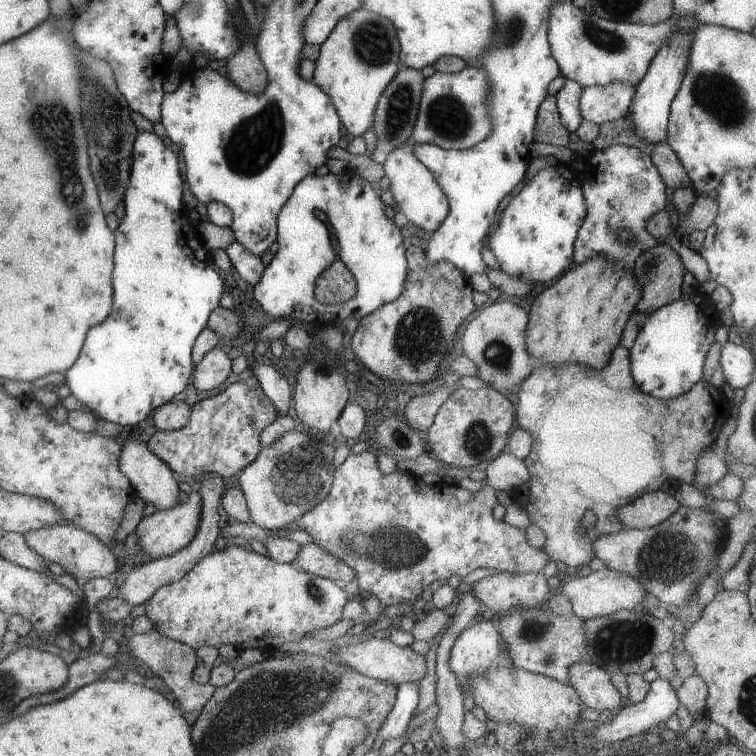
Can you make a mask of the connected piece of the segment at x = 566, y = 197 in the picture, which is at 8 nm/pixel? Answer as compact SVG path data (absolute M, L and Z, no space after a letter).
M558 162L540 170L511 198L485 245L498 261L497 271L536 283L554 280L572 266L573 244L587 215L581 181L570 164Z

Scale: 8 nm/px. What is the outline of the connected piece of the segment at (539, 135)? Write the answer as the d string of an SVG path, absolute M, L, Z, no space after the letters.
M556 95L546 96L540 103L537 112L537 121L533 130L533 142L567 145L570 132L563 125L560 115Z

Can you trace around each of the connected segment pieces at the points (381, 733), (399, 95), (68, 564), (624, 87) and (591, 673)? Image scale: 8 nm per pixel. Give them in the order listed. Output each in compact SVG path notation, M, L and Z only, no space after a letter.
M404 683L397 687L397 699L394 708L385 718L378 731L379 745L385 740L403 736L418 706L418 688L420 684Z
M410 67L400 68L384 89L377 102L371 126L377 134L376 148L370 156L374 162L383 165L388 155L398 146L398 140L407 141L410 138L419 111L424 81L425 78L421 71Z
M74 524L52 525L47 529L27 532L27 545L43 559L51 563L61 564L65 572L74 578L95 579L112 577L118 568L117 558L111 548L95 534L81 529Z
M622 81L583 87L579 100L580 114L584 121L598 126L612 122L628 114L634 93L635 86Z
M580 661L574 663L569 668L569 684L572 685L576 692L580 695L582 702L588 708L595 708L602 711L604 709L612 710L620 706L620 693L612 685L610 681L611 675L609 675L599 664L592 664L588 661Z

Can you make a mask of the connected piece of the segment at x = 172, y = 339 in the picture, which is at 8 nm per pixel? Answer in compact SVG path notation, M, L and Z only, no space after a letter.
M140 131L133 144L133 161L131 166L130 180L126 187L126 196L124 196L124 218L119 220L115 234L115 251L113 254L113 303L110 314L99 325L90 328L87 332L83 347L76 362L65 373L65 383L68 384L71 394L76 400L85 406L85 409L94 413L97 419L110 421L111 423L123 426L136 426L142 422L151 412L170 401L176 394L186 389L192 381L195 364L192 362L192 349L196 337L207 326L210 313L219 305L220 298L224 294L224 282L214 270L213 261L210 257L210 252L200 241L198 230L187 219L187 208L182 202L182 192L184 188L182 184L182 176L176 156L176 150L167 142L160 139L157 135L151 132Z

